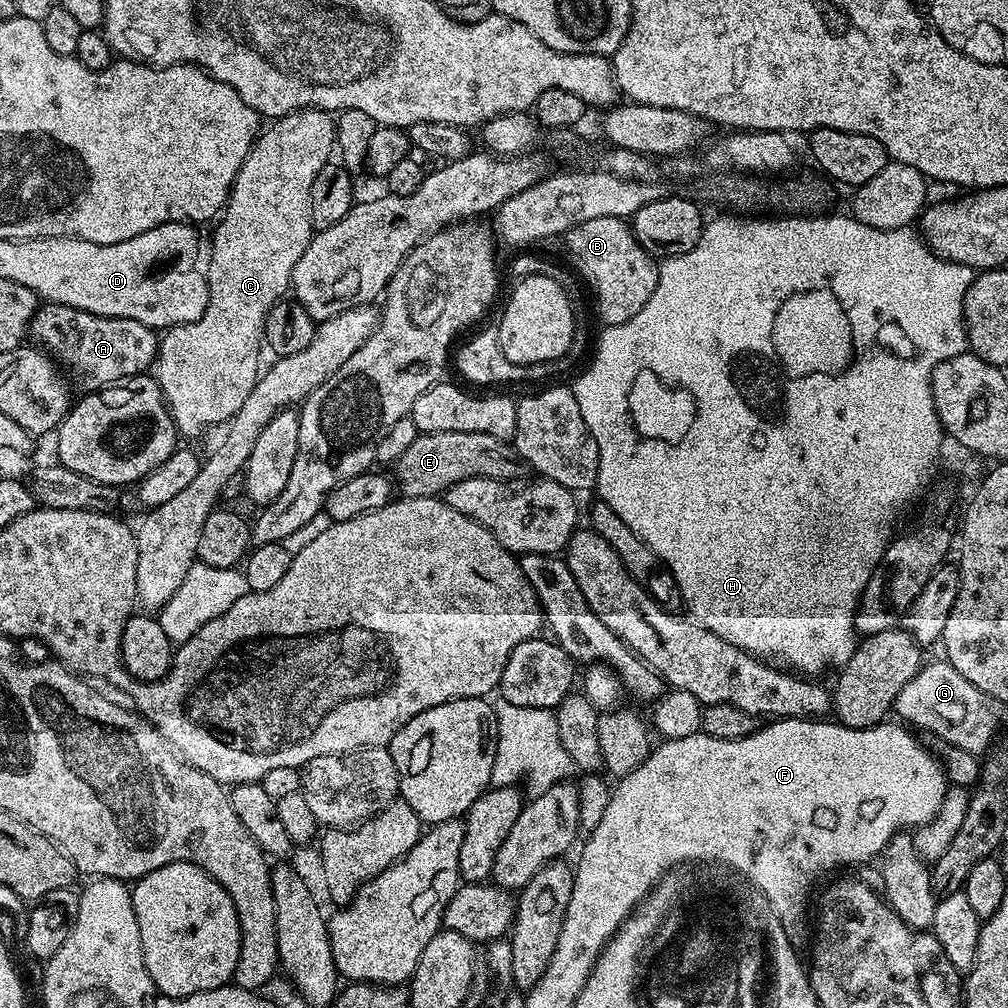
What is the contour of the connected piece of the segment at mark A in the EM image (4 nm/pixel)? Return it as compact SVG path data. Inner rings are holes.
M41 303L32 315L30 336L72 371L77 386L84 388L80 390L99 390L147 373L156 363L158 351L157 329L134 322L134 318L99 316L69 304Z

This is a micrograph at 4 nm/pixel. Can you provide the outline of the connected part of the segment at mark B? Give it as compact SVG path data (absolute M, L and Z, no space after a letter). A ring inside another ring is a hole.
M593 218L591 222L582 222L582 226L574 226L566 233L567 240L568 252L576 263L575 271L596 295L601 325L626 322L650 302L650 294L658 286L660 269L654 257L638 242L627 219Z

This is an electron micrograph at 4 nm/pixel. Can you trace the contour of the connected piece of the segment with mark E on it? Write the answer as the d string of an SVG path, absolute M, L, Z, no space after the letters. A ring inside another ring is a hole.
M462 430L445 432L422 432L416 435L414 442L394 465L394 484L401 497L440 496L450 486L466 482L466 478L494 478L495 480L523 480L529 475L528 463L517 453L509 441L499 440L490 434L466 434Z

